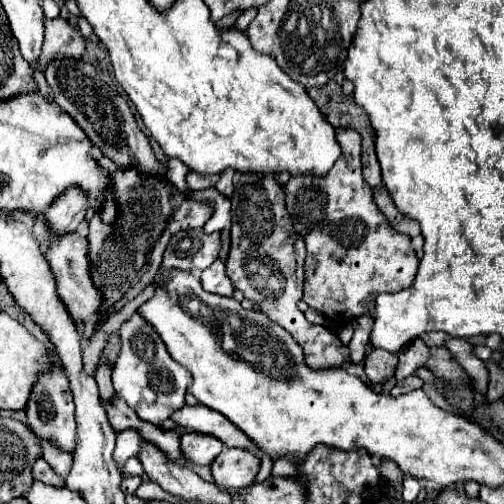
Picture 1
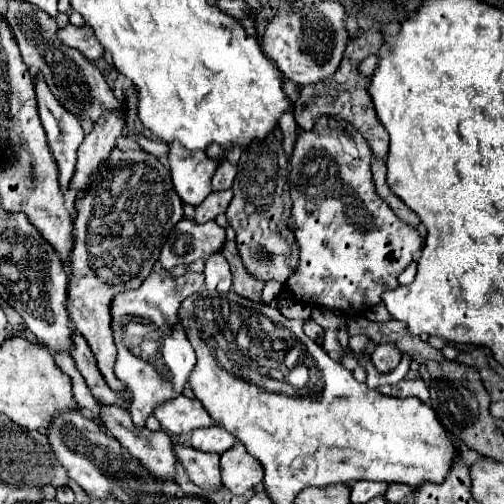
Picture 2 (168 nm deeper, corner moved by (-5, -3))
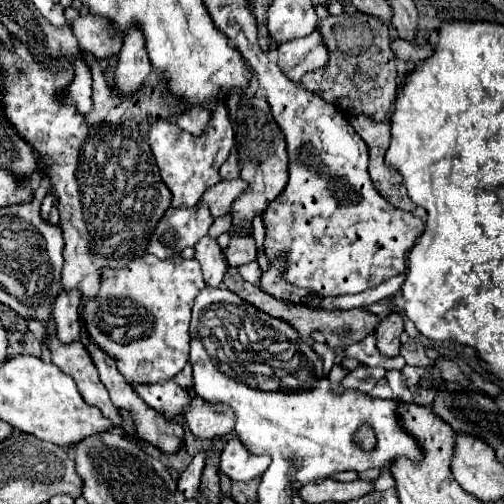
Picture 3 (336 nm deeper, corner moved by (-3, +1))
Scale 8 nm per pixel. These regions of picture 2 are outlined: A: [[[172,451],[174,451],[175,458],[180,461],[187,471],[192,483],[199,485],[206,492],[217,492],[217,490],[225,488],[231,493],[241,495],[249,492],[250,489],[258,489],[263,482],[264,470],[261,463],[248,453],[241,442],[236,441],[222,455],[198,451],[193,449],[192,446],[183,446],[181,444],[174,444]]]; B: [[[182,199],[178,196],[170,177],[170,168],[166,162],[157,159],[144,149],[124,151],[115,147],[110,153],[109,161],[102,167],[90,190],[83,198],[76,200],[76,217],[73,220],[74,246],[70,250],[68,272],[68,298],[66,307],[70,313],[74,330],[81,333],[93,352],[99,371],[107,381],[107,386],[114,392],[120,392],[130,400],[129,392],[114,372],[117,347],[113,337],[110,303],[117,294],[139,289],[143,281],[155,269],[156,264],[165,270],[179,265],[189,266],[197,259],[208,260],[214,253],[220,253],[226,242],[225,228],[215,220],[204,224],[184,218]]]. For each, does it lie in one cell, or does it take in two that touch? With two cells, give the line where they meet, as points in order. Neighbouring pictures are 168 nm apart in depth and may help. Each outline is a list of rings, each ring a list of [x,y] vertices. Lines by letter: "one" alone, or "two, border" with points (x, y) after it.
A: two, border (220, 455), (219, 474), (222, 487)
B: two, border (183, 218), (165, 238), (158, 255), (157, 260), (159, 262)

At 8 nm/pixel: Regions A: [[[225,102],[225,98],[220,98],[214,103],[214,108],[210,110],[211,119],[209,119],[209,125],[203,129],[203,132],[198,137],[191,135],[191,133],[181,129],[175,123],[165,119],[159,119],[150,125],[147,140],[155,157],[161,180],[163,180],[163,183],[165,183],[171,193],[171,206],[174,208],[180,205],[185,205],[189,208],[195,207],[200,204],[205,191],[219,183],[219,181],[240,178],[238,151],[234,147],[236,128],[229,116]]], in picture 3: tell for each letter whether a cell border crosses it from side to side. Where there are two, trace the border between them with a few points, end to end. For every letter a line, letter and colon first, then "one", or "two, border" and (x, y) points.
A: two, border (234, 147), (219, 167), (219, 176), (222, 179)

